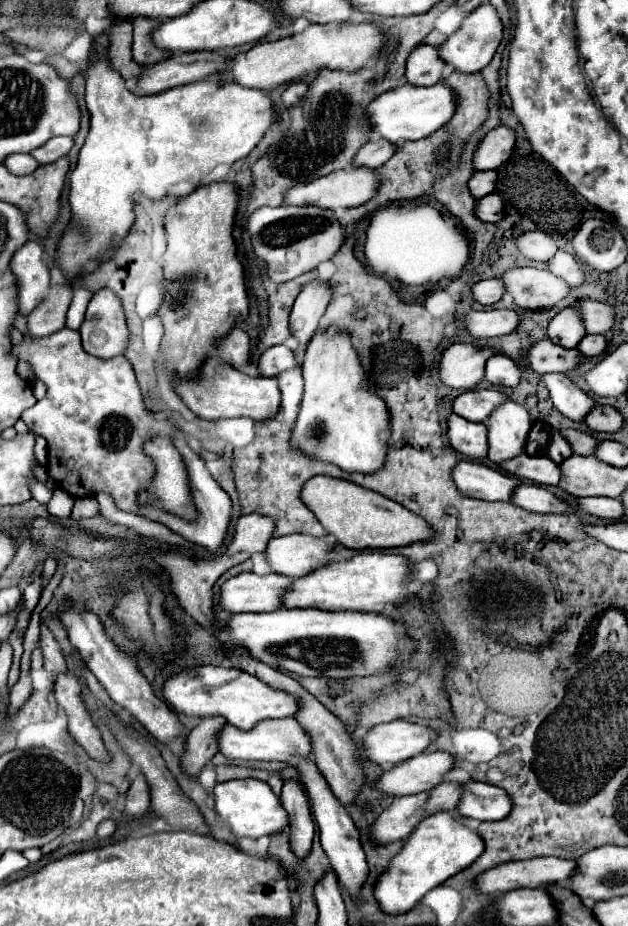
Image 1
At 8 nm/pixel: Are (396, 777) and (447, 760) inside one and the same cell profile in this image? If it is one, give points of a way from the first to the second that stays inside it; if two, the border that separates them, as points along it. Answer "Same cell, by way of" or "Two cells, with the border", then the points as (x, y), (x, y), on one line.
Same cell, by way of (421, 771)

